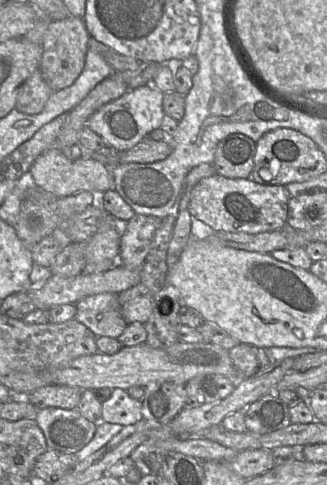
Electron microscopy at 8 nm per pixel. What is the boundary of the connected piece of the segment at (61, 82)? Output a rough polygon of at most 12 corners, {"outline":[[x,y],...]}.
{"outline":[[83,18],[51,21],[39,70],[53,91],[85,66],[90,37]]}

